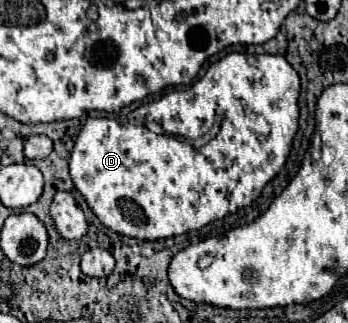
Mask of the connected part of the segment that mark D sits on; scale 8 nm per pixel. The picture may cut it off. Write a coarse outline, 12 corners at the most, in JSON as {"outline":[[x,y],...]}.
{"outline":[[230,53],[122,123],[72,181],[154,241],[236,213],[282,169],[300,77]]}

